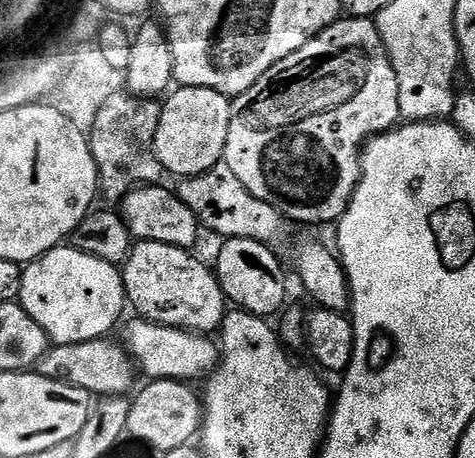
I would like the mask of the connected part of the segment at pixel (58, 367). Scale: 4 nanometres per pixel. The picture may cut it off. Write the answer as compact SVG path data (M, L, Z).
M104 337L73 345L52 345L39 358L37 373L41 377L68 383L77 389L85 389L92 397L126 396L127 390L131 386L132 388L136 386L137 368L131 356L127 354L126 347L120 345L116 340L115 344L113 340L114 338Z

